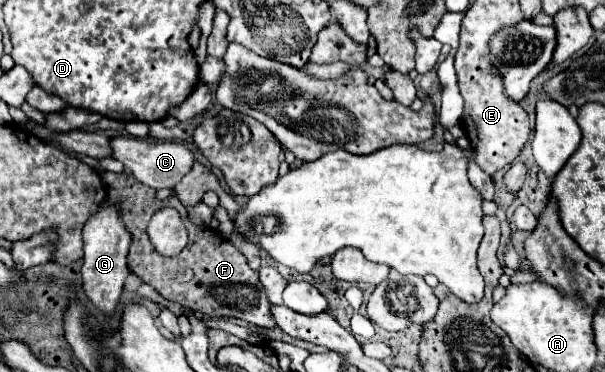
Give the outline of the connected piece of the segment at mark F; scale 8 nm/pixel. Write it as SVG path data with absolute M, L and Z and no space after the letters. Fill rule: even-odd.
M104 172L102 174L102 184L108 186L108 198L122 202L122 218L126 228L132 232L134 240L130 246L130 254L128 254L128 268L146 284L150 284L156 292L160 292L166 300L178 302L184 308L190 308L192 312L206 316L206 318L240 318L246 320L254 326L260 328L274 328L276 322L270 316L270 302L266 298L266 292L262 290L262 284L258 280L258 272L254 272L248 262L246 256L242 252L238 252L226 238L220 236L220 232L212 230L210 226L198 226L194 222L190 222L190 216L186 212L186 208L182 206L182 202L178 198L166 198L166 200L158 200L156 192L150 192L150 198L144 206L136 206L136 186L140 186L140 182L130 176L130 174L114 174L114 172ZM164 206L172 206L180 212L188 234L190 234L190 242L188 246L174 258L164 258L160 256L146 234L146 224L152 218L152 214Z

